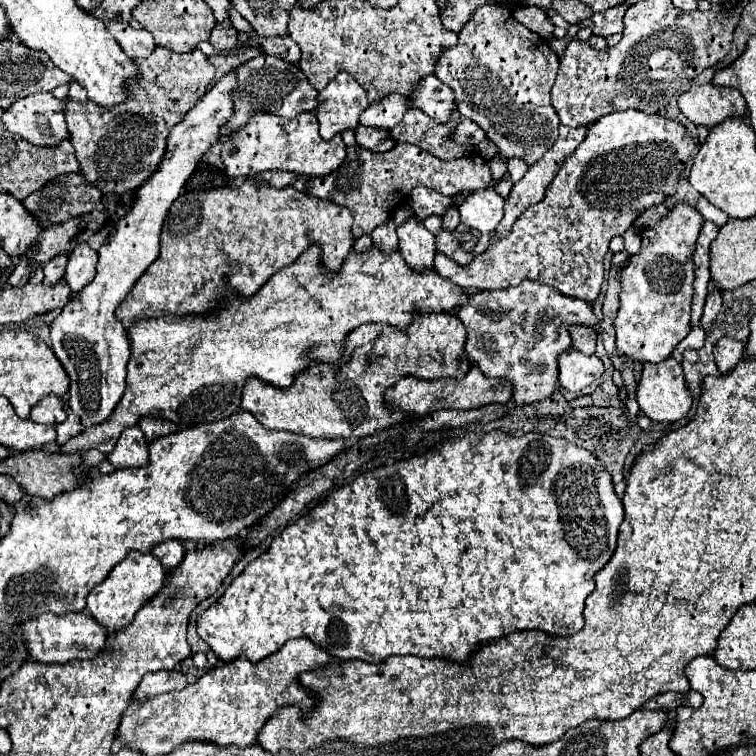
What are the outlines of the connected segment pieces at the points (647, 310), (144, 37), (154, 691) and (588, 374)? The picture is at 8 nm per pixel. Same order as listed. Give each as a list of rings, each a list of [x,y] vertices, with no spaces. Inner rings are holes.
[[[688,203],[668,207],[668,213],[654,225],[638,229],[642,247],[622,269],[620,309],[614,321],[616,347],[632,359],[660,363],[690,333],[690,301],[694,281],[694,245],[704,217]]]
[[[124,25],[124,27],[116,27],[114,29],[114,37],[120,43],[120,47],[126,51],[126,55],[132,57],[132,59],[148,57],[156,47],[154,45],[154,37],[146,29],[134,31],[132,27]]]
[[[156,671],[156,673],[146,673],[142,683],[136,689],[136,699],[150,699],[160,693],[168,693],[172,689],[182,689],[186,685],[186,675],[180,671]]]
[[[568,349],[566,353],[562,353],[562,357],[558,359],[558,369],[560,369],[558,385],[574,393],[588,387],[604,373],[604,365],[596,355],[588,357],[576,349]]]

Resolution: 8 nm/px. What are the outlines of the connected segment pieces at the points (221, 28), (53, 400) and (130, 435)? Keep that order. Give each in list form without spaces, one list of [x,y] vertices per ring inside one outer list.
[[[226,19],[224,23],[216,23],[216,27],[212,29],[210,43],[218,51],[226,51],[236,45],[236,37],[238,37],[238,31],[230,25],[230,19]]]
[[[46,395],[44,399],[40,399],[40,401],[32,407],[30,419],[32,419],[34,423],[42,423],[42,425],[62,423],[62,421],[66,419],[62,399],[56,397],[56,395]]]
[[[138,427],[122,431],[116,449],[108,455],[108,461],[116,467],[146,467],[148,465],[148,443]]]

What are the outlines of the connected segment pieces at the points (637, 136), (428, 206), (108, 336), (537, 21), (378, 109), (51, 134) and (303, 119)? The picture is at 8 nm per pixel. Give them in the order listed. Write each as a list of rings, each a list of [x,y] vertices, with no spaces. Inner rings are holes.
[[[636,109],[614,111],[590,125],[586,139],[568,157],[554,181],[546,189],[542,203],[528,207],[528,211],[516,221],[512,233],[506,239],[492,239],[488,251],[474,257],[470,265],[460,267],[446,255],[436,255],[436,271],[444,279],[450,279],[462,289],[506,289],[524,279],[534,279],[558,289],[562,295],[576,297],[594,305],[604,283],[604,255],[612,237],[622,235],[634,219],[648,207],[664,203],[676,189],[686,161],[694,153],[696,143],[690,133],[678,123],[662,115],[648,115]]]
[[[416,187],[416,189],[410,193],[410,205],[412,205],[416,217],[426,219],[426,217],[432,215],[432,213],[442,215],[442,213],[452,205],[452,199],[440,195],[440,193],[436,193],[436,191],[432,191],[432,189]]]
[[[236,71],[226,73],[188,113],[186,119],[182,119],[182,123],[174,125],[170,135],[168,135],[168,143],[166,143],[166,153],[162,157],[162,163],[158,165],[158,171],[154,171],[154,175],[150,175],[150,179],[146,183],[142,183],[142,187],[138,187],[134,191],[134,205],[130,207],[130,211],[118,221],[114,233],[110,235],[108,240],[98,249],[98,265],[96,265],[96,277],[94,281],[84,287],[82,291],[78,291],[78,295],[66,303],[66,307],[62,309],[62,313],[54,319],[52,323],[52,351],[58,357],[58,361],[62,363],[62,367],[66,369],[68,377],[70,377],[70,389],[68,389],[68,405],[76,411],[76,415],[80,415],[82,419],[82,429],[88,429],[92,425],[102,423],[116,407],[116,403],[120,401],[124,387],[126,387],[126,363],[130,357],[130,341],[126,335],[124,325],[114,317],[116,307],[126,299],[126,295],[130,293],[130,289],[134,287],[134,283],[138,281],[138,277],[154,263],[154,259],[158,257],[160,251],[160,229],[162,223],[168,215],[170,205],[178,199],[180,189],[184,187],[184,183],[188,181],[188,177],[194,173],[200,157],[214,145],[220,141],[220,129],[228,123],[228,119],[234,113],[234,89],[236,89]]]
[[[534,5],[518,7],[512,15],[514,15],[514,19],[518,19],[518,23],[522,23],[526,29],[542,35],[544,39],[552,37],[552,29],[554,27],[550,27],[548,17],[546,17],[546,13],[540,7],[534,7]]]
[[[388,95],[384,97],[382,101],[378,103],[372,103],[362,115],[360,115],[360,125],[366,125],[366,127],[376,127],[376,129],[392,129],[396,127],[404,113],[406,113],[408,105],[406,105],[406,99],[402,95]]]
[[[72,81],[69,86],[69,94],[66,99],[58,101],[52,93],[36,93],[36,95],[30,95],[30,97],[24,97],[24,99],[18,99],[4,115],[2,115],[2,121],[4,121],[4,127],[26,139],[28,143],[36,143],[38,147],[56,147],[58,143],[62,143],[64,139],[68,139],[68,127],[66,127],[66,121],[64,121],[64,109],[66,109],[66,103],[69,100],[88,101],[87,91],[78,82]]]
[[[258,113],[246,123],[246,127],[234,131],[234,135],[226,139],[220,157],[224,163],[224,173],[232,179],[254,177],[270,169],[290,171],[294,175],[326,177],[344,161],[346,145],[340,135],[336,135],[332,141],[324,141],[318,133],[318,119],[314,113],[302,113],[294,119]]]

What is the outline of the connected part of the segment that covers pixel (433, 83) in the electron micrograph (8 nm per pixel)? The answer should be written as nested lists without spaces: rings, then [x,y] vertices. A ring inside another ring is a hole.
[[[434,75],[424,77],[416,85],[416,89],[412,93],[412,99],[410,99],[410,105],[422,109],[436,123],[448,123],[450,115],[456,111],[454,93],[450,91],[450,87],[446,87]]]

